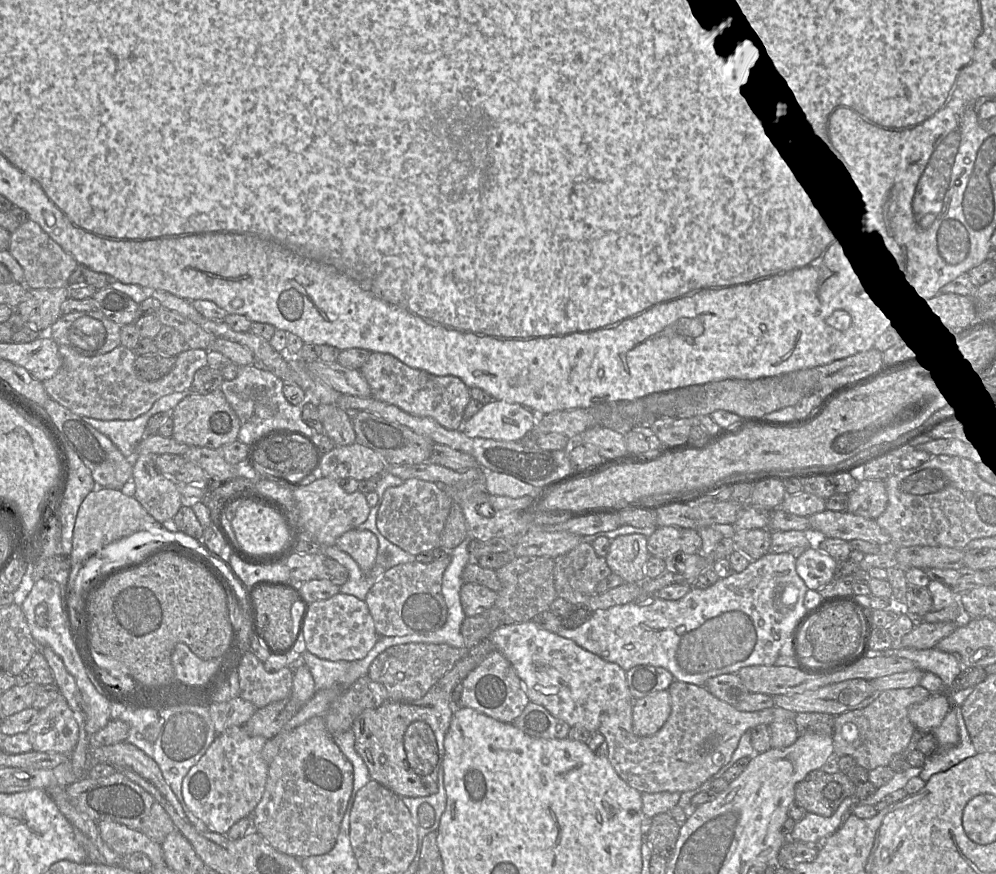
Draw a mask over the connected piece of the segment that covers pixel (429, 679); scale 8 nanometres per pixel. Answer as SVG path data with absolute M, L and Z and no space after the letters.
M407 643L381 652L369 667L369 677L385 686L391 701L411 702L423 698L429 689L461 659L466 648L448 644Z

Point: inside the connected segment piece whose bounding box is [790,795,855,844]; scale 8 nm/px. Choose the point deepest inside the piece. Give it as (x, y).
(813, 828)

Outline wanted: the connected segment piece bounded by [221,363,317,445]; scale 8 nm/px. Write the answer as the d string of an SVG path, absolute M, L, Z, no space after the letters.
M257 363L239 367L233 380L224 380L221 390L240 421L238 440L246 445L264 432L274 428L298 430L312 439L317 433L301 417L301 407L287 401L283 394L284 382Z

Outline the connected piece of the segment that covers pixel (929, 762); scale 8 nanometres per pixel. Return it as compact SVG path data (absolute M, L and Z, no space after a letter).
M961 710L958 716L958 729L959 742L955 746L937 749L932 755L926 757L926 762L919 775L925 782L927 782L932 775L946 771L962 760L974 756L977 753L970 739Z

